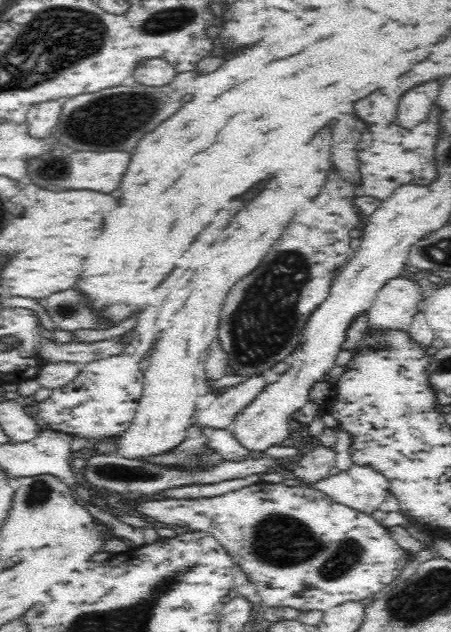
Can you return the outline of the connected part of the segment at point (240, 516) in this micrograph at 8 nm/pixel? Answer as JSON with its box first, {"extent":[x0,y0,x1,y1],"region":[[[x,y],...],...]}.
{"extent":[135,482,408,611],"region":[[[260,482],[222,495],[150,500],[140,503],[135,509],[145,517],[162,523],[192,525],[192,529],[209,533],[237,569],[256,587],[260,601],[269,607],[326,611],[347,601],[370,598],[397,577],[408,559],[408,552],[398,546],[388,529],[376,522],[372,513],[365,514],[334,501],[308,485],[294,487],[284,483]]]}

